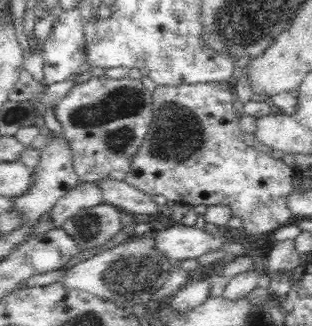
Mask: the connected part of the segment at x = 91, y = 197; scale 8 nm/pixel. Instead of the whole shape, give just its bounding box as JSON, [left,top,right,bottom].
[47,182,101,229]

